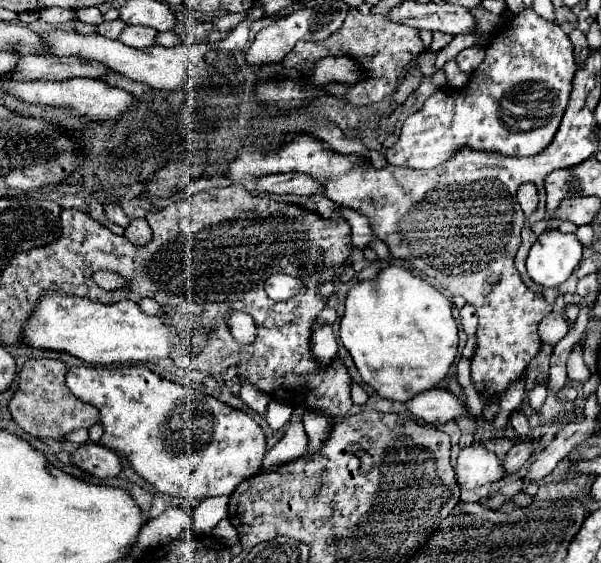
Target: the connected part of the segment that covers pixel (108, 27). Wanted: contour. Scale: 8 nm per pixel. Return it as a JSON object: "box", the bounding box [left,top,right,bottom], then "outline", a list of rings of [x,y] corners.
{"box":[96,19,126,39],"outline":[[[116,19],[116,21],[102,21],[96,25],[96,33],[100,33],[102,37],[108,37],[108,39],[118,39],[118,35],[122,33],[122,29],[126,27],[124,21]]]}

